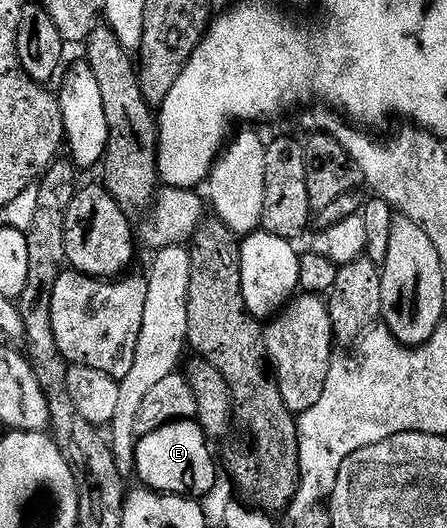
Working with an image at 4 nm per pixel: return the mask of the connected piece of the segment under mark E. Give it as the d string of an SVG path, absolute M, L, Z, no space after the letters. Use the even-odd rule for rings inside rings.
M181 420L179 422L168 422L162 428L157 430L151 430L148 434L140 434L136 444L136 465L134 467L134 474L137 474L141 478L143 485L149 490L155 490L157 494L178 494L181 496L187 496L189 498L195 498L197 500L203 499L203 494L208 494L216 486L216 466L218 470L218 462L212 459L212 450L210 447L210 439L204 430L200 427L199 421L196 420Z

